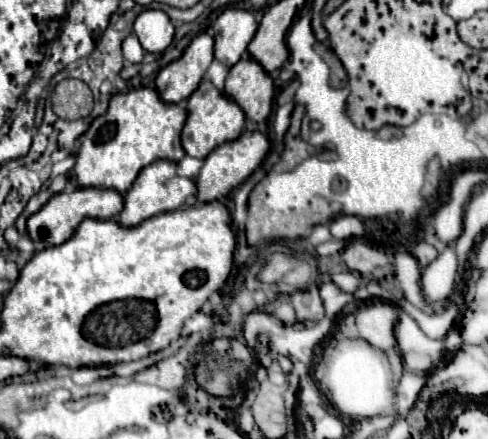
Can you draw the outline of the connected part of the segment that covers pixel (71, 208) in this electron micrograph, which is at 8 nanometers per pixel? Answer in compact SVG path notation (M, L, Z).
M74 188L70 192L54 194L40 212L32 214L32 218L28 218L28 234L32 240L36 240L36 238L46 240L48 238L50 244L62 244L76 232L76 228L80 226L80 222L84 218L112 218L114 220L120 216L122 208L124 208L124 196L118 190Z

